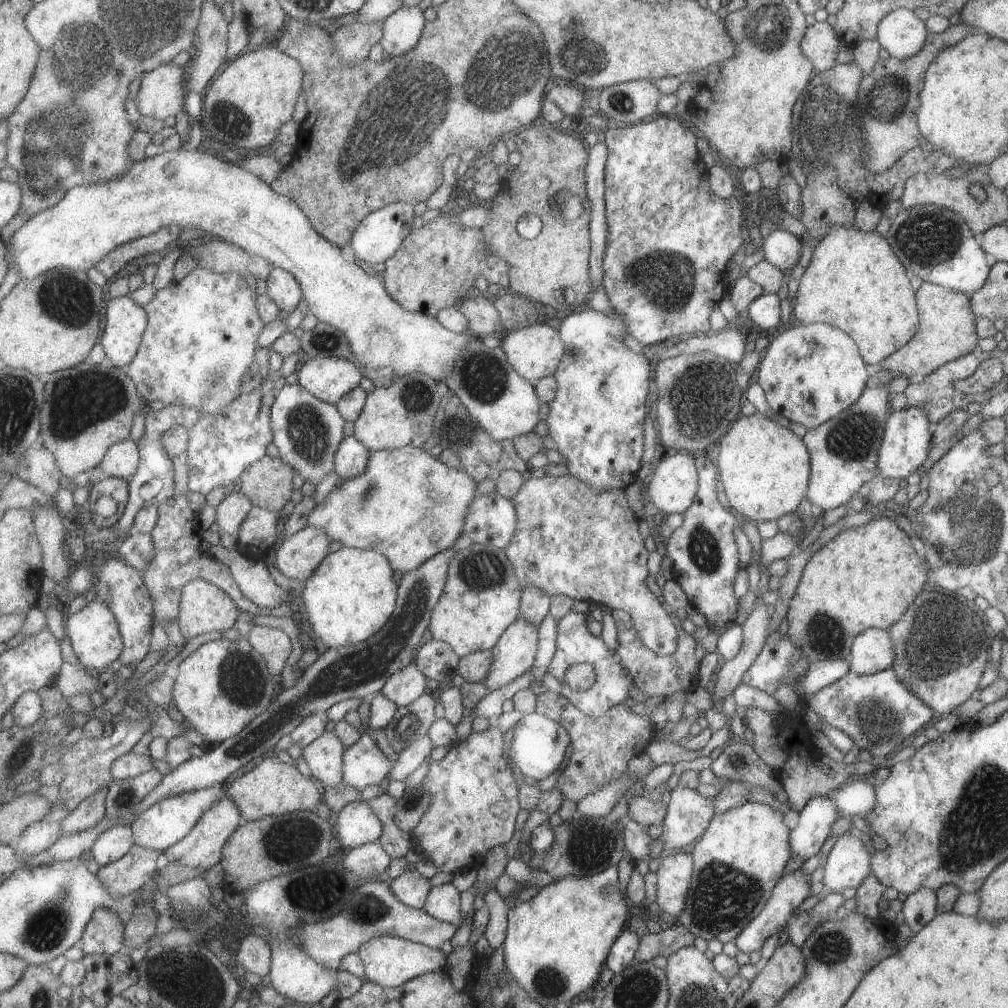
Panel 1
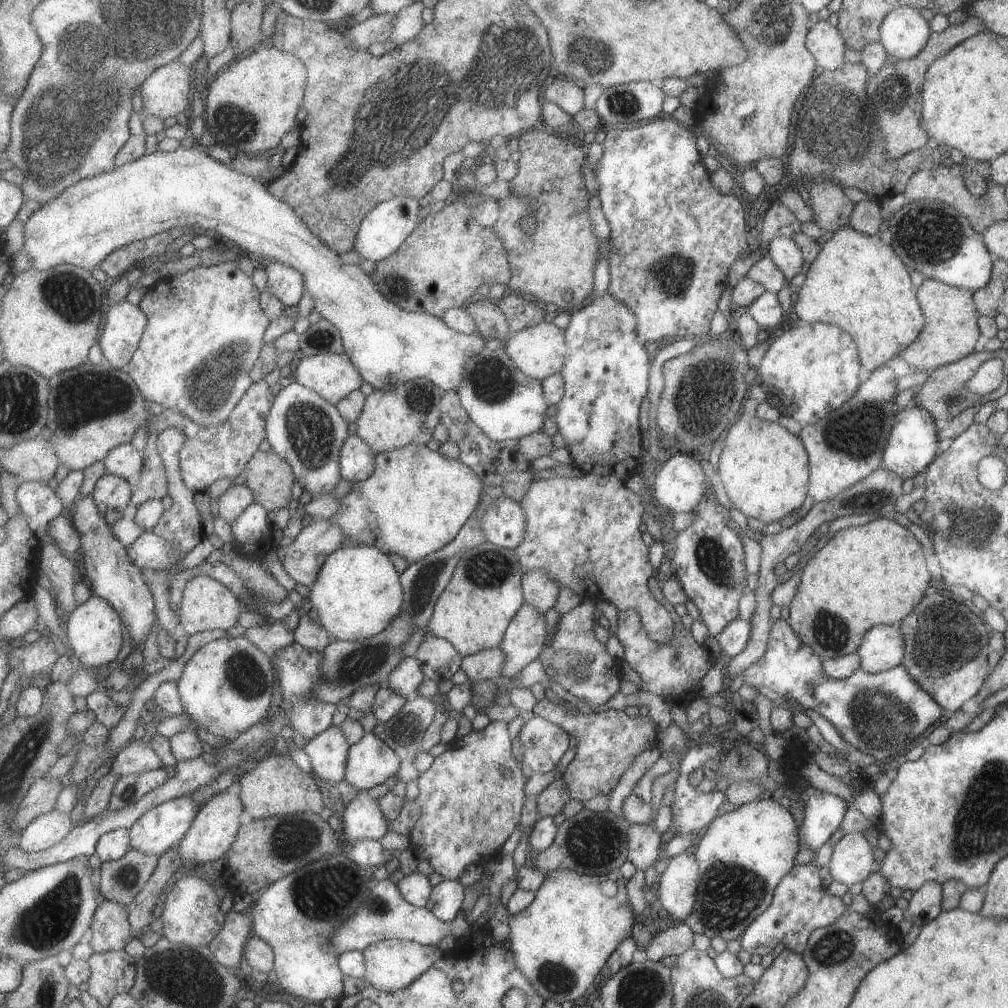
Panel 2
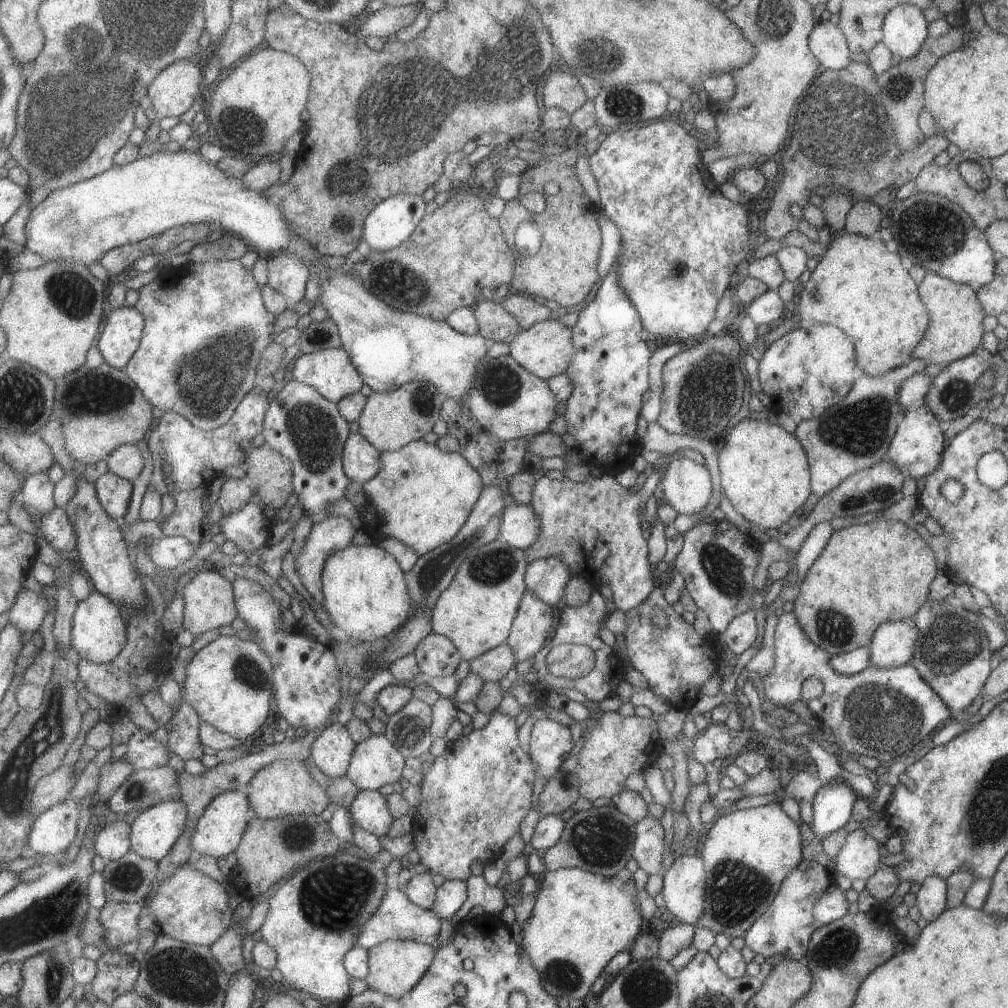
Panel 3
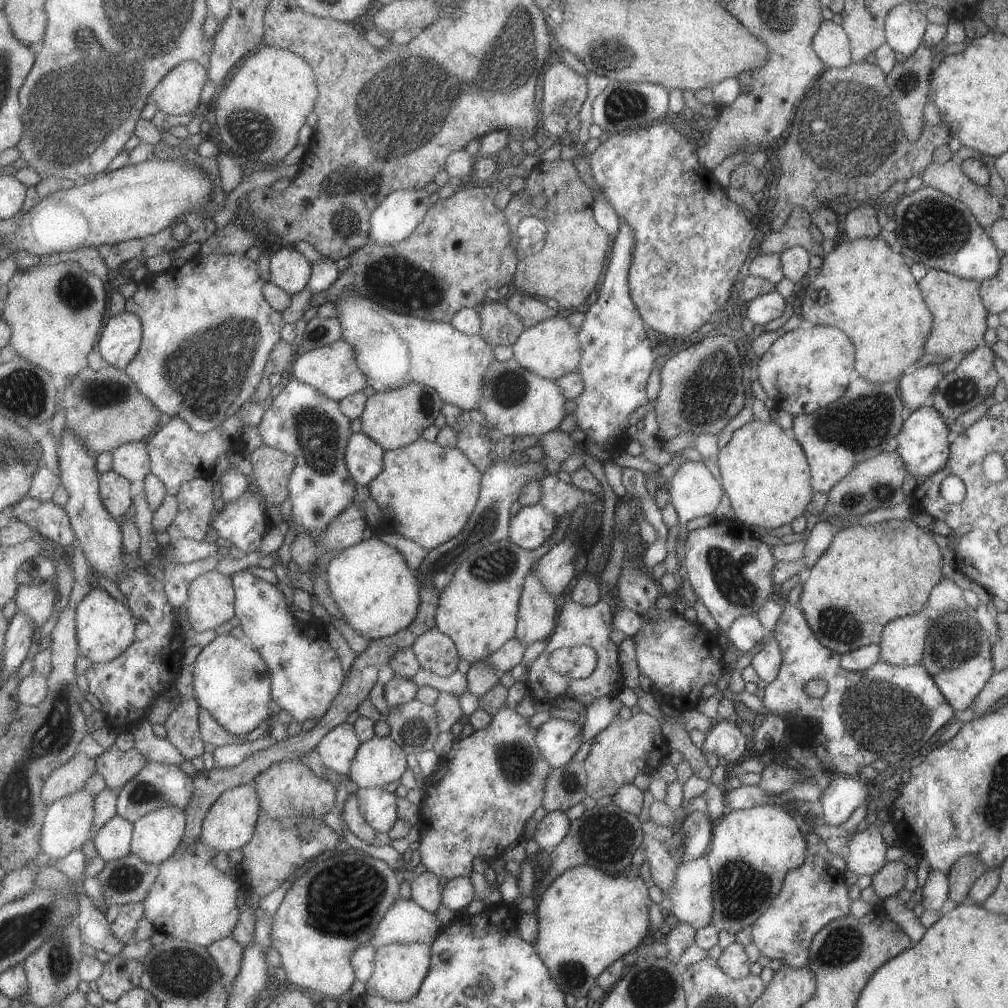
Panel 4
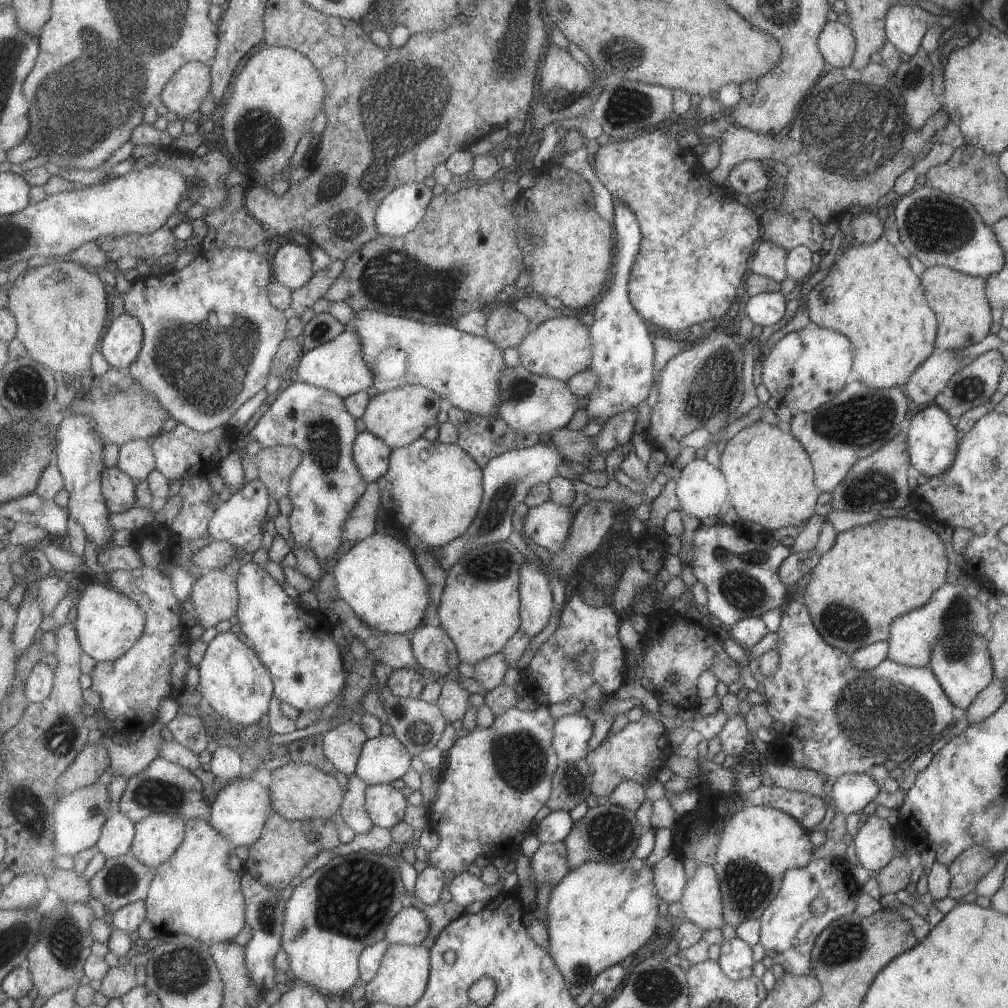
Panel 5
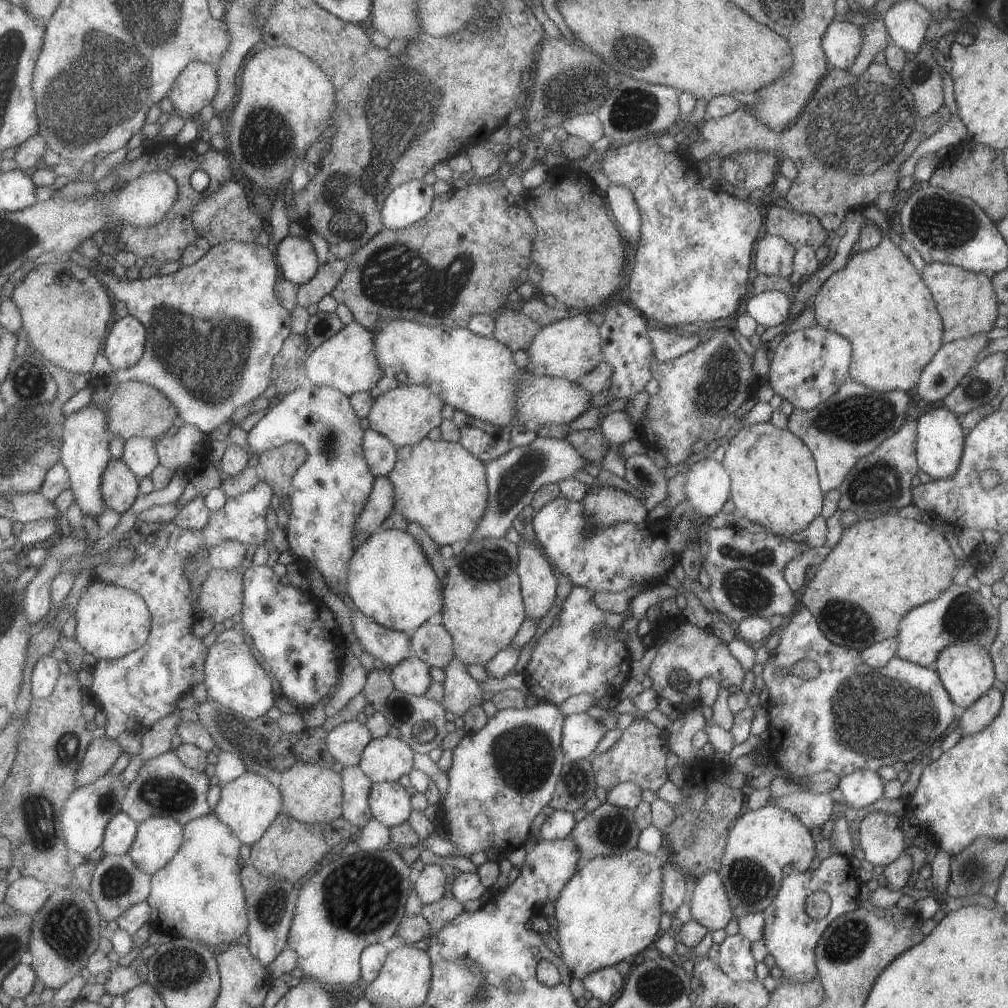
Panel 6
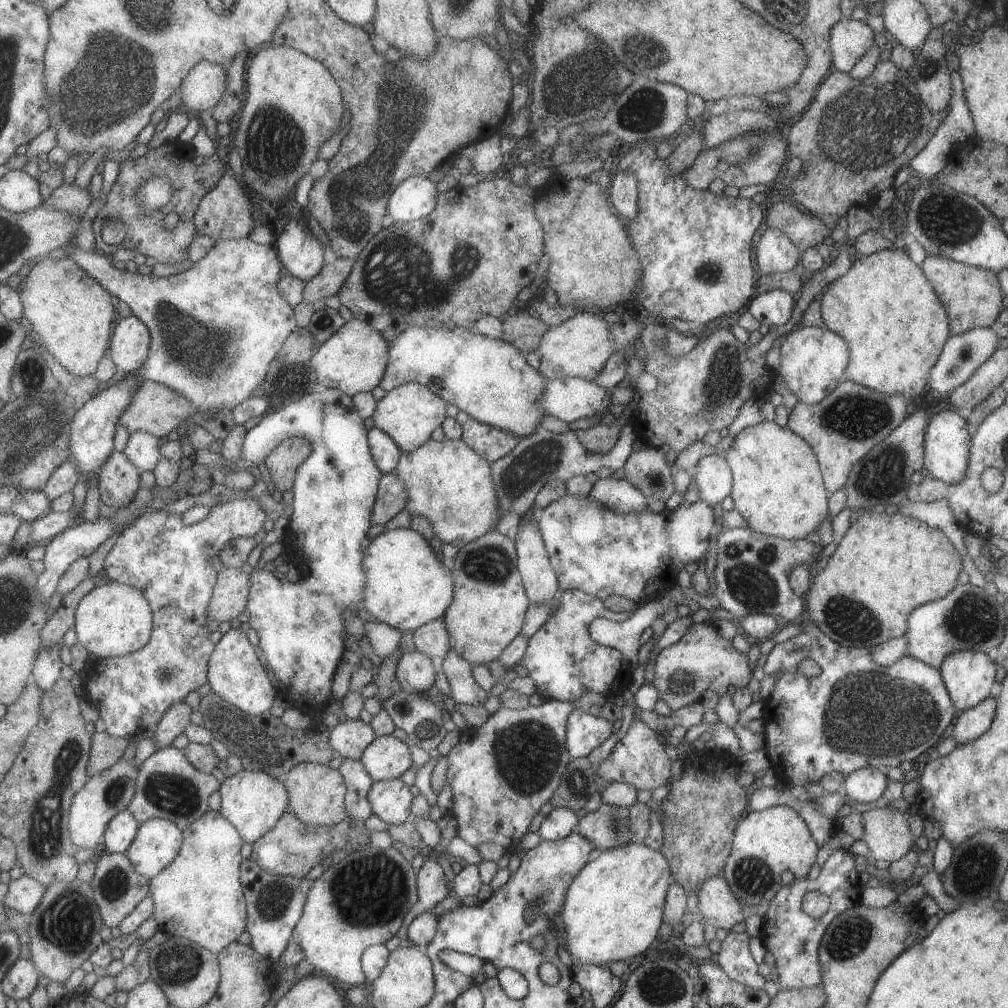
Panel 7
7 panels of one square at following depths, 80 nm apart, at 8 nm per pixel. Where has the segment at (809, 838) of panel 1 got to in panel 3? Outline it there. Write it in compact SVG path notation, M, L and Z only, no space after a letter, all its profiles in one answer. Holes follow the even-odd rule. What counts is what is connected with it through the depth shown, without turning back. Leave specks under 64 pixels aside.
M843 780L820 787L811 800L812 817L809 828L817 840L829 836L847 824L851 807L859 797Z

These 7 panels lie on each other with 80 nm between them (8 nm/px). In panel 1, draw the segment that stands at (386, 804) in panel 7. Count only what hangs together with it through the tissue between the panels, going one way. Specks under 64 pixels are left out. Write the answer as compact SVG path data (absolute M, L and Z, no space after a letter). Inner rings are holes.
M353 801L333 817L338 848L354 848L379 841L384 824L368 801Z

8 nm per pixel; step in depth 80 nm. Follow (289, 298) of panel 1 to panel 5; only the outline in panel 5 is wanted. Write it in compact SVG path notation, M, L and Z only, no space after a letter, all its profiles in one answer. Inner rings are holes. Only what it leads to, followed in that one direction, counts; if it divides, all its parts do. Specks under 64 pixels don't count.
M287 241L273 256L274 276L292 291L304 287L316 273L314 258L306 246Z

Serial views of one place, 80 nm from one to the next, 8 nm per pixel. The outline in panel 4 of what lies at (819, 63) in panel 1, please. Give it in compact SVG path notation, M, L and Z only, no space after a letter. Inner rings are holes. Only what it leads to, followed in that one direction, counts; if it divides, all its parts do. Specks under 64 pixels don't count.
M822 20L812 38L812 47L825 68L845 68L852 63L850 44L843 27L833 21Z

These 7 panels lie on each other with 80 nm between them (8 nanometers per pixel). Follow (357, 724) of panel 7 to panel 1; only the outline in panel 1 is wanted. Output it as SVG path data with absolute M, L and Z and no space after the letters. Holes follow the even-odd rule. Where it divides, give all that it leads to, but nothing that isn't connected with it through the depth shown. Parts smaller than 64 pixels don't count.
M335 730L325 731L315 742L303 748L303 757L311 770L311 776L321 786L343 784L346 748Z

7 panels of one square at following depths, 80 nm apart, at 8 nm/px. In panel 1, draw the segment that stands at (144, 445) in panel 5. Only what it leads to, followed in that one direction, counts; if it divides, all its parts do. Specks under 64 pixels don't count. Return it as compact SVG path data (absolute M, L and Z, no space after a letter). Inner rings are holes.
M127 439L113 445L105 455L101 466L107 477L130 480L137 474L141 462L140 446Z

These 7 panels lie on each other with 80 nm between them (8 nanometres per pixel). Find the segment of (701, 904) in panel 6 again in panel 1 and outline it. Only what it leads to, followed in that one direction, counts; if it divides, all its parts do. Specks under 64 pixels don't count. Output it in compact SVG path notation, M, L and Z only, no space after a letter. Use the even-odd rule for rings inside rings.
M686 849L665 856L657 867L655 902L663 915L677 917L683 912L685 892L691 880L691 864L691 856Z

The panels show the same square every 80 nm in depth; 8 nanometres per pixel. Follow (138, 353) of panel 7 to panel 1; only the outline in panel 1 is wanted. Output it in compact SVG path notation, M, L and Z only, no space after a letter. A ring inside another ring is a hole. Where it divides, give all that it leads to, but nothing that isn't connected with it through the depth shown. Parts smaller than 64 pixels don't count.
M128 296L110 299L107 328L101 339L110 364L126 369L136 359L148 322L147 310Z

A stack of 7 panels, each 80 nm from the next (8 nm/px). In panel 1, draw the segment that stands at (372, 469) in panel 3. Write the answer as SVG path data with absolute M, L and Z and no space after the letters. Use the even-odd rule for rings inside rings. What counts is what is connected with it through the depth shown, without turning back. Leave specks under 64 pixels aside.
M355 435L345 437L336 454L335 472L346 481L362 477L369 468L370 456L370 448Z

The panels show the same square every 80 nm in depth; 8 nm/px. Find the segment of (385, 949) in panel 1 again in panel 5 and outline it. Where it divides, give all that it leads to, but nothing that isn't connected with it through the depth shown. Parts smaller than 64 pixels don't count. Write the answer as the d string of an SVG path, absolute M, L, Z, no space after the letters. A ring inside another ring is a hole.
M391 944L376 977L371 982L363 984L365 998L368 1003L380 1002L394 1007L412 1007L423 998L430 981L431 971L430 949L423 945Z

